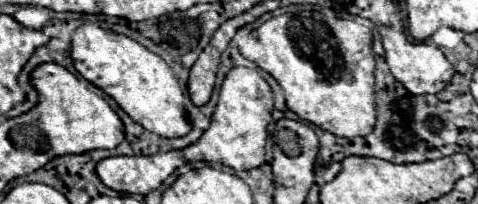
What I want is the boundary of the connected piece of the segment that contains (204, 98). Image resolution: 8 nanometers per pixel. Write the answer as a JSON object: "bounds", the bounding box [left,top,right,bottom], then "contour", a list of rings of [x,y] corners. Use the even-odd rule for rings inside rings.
{"bounds":[188,58,220,106],"contour":[[[200,58],[190,68],[188,90],[190,90],[190,98],[196,106],[204,106],[210,100],[210,94],[214,90],[218,62],[220,62],[220,58]]]}

